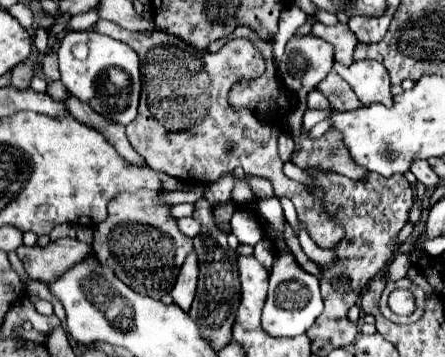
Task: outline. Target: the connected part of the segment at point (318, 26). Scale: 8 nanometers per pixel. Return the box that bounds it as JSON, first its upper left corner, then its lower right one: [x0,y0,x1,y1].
[311,23,357,65]

